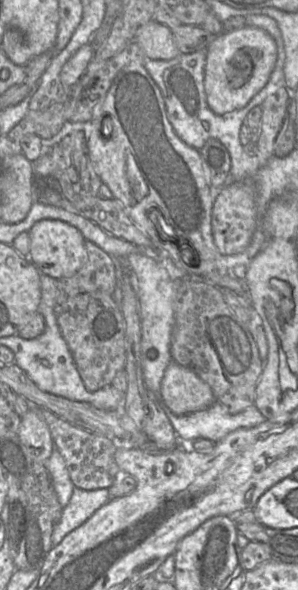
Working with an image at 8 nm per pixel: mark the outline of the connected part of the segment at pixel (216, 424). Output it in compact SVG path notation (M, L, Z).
M217 400L204 410L185 415L164 410L178 441L182 442L204 438L216 443L236 429L252 428L266 420L254 404L238 414L231 414L227 407Z

